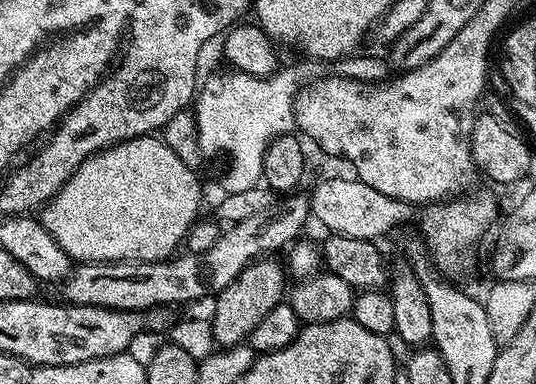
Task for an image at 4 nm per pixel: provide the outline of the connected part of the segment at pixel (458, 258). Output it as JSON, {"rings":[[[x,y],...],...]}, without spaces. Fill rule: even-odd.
{"rings":[[[471,192],[469,195],[459,195],[441,203],[431,203],[421,210],[417,218],[418,225],[422,228],[420,234],[430,259],[439,273],[447,279],[462,277],[474,265],[474,253],[470,248],[486,233],[486,225],[494,221],[498,213],[498,205],[486,193]]]}

